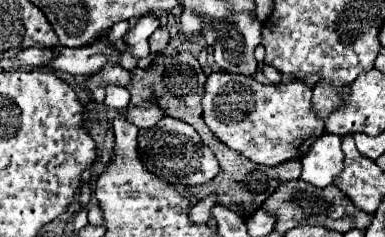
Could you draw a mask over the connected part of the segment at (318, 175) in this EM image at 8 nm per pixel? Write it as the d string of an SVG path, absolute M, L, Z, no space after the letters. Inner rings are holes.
M323 132L301 160L303 174L301 178L317 187L327 187L333 184L337 174L343 170L343 152L341 138L337 134Z

